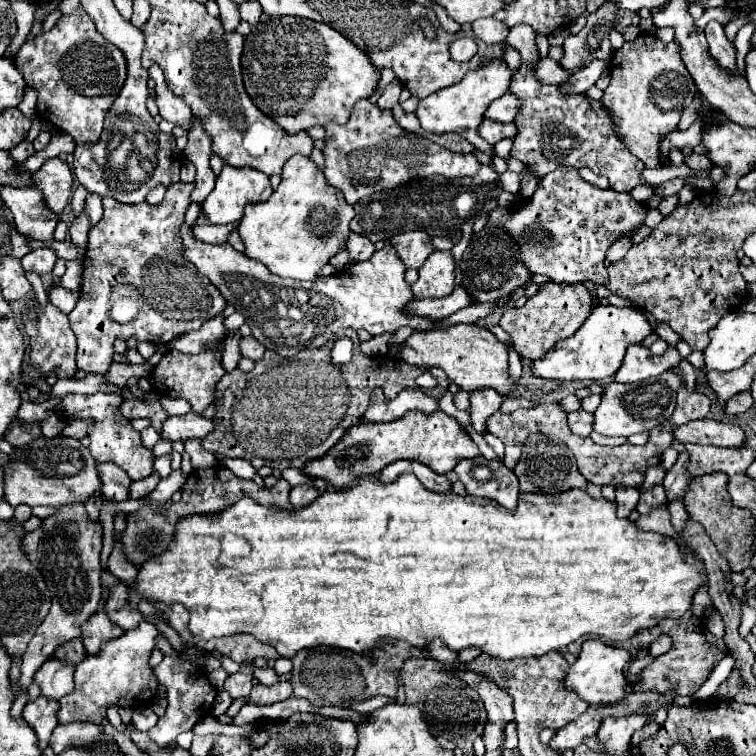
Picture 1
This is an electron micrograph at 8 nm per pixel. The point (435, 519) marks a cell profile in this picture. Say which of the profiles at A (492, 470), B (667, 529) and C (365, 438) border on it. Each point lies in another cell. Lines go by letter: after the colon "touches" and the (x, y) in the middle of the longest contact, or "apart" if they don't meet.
A: touches (497, 502)
B: touches (654, 532)
C: touches (359, 479)

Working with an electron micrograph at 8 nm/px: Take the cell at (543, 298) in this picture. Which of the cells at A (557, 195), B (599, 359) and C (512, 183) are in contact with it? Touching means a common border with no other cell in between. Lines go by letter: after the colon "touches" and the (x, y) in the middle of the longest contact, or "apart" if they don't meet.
A: touches (566, 283)
B: touches (566, 338)
C: apart

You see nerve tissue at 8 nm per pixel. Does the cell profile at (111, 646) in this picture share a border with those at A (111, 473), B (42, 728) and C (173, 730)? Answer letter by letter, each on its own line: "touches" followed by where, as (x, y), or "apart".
A: apart
B: touches (56, 713)
C: touches (156, 676)

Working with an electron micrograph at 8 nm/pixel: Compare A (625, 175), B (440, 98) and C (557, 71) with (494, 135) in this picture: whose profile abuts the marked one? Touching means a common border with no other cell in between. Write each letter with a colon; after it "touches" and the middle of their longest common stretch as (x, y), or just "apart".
A: touches (516, 129)
B: touches (481, 136)
C: apart

